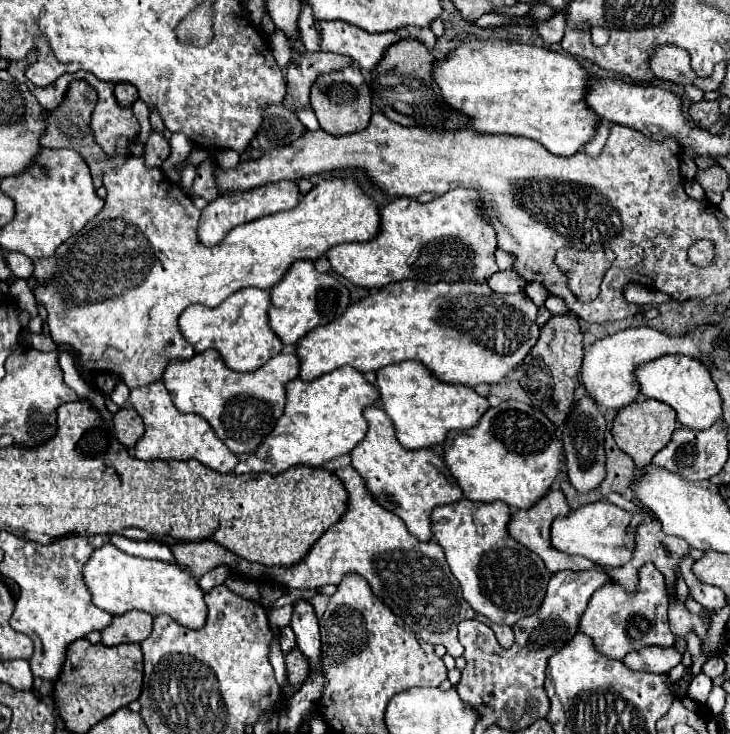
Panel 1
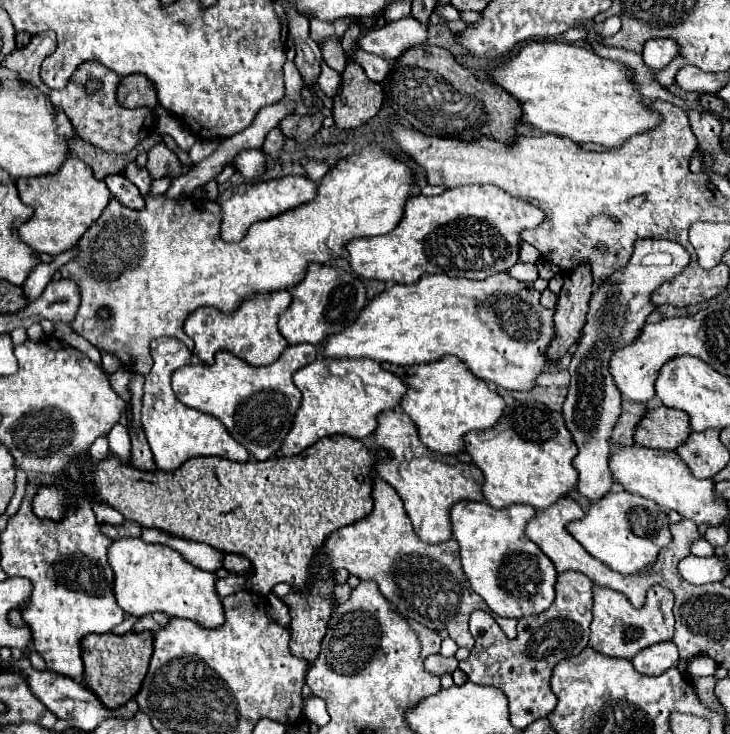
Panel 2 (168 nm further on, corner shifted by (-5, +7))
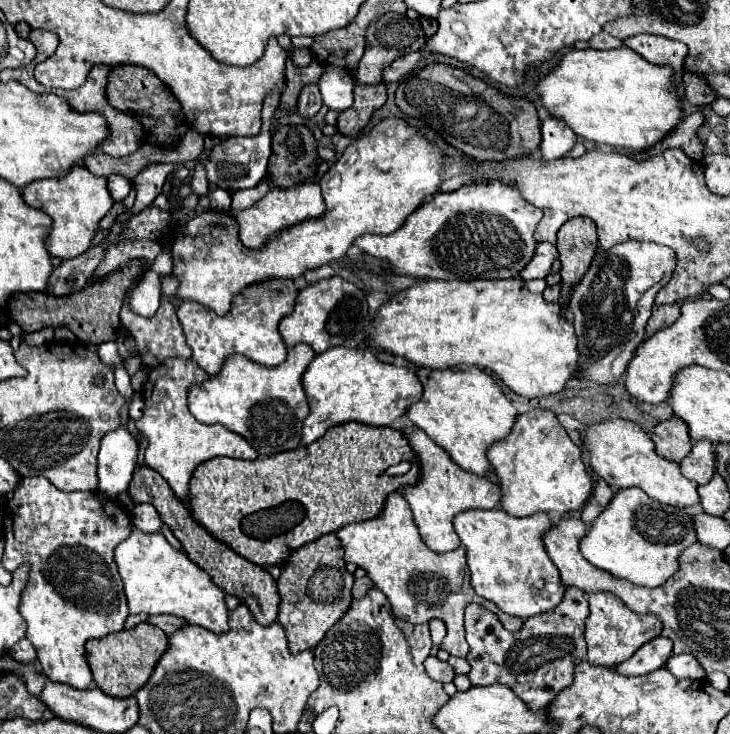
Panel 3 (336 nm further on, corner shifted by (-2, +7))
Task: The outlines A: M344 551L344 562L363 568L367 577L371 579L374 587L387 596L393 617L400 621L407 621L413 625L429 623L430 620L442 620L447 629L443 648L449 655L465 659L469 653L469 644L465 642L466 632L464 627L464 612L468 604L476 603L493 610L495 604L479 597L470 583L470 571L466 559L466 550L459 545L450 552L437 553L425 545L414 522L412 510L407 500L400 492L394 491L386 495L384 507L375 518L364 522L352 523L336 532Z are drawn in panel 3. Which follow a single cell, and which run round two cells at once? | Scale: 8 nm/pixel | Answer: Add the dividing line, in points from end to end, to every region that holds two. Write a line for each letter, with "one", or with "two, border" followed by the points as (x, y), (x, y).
A: one

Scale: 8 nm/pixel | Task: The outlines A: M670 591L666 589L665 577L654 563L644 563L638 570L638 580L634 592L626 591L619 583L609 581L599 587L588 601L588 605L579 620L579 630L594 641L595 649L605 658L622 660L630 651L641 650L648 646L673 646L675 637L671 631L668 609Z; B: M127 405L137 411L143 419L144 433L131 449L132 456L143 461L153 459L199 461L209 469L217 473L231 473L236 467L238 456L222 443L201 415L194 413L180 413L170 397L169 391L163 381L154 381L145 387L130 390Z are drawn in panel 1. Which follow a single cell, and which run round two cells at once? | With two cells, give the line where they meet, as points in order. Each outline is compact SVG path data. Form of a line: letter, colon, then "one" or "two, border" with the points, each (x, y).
A: one
B: one

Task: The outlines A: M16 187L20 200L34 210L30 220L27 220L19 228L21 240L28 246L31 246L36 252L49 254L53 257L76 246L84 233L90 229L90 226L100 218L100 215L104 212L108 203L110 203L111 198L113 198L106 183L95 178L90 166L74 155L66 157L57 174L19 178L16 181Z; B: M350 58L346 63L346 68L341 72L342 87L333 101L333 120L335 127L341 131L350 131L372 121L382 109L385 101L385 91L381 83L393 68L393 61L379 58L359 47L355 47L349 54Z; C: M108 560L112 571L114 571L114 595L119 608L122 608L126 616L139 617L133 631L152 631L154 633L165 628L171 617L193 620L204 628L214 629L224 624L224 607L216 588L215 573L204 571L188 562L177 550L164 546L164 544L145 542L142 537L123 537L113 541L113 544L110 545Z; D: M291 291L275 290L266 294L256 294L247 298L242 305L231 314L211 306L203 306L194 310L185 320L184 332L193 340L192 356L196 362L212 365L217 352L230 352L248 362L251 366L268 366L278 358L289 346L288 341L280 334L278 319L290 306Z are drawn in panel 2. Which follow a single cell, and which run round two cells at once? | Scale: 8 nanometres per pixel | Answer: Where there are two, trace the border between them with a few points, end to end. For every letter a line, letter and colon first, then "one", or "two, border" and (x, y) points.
A: one
B: two, border (350, 58), (360, 65), (369, 79), (380, 83)
C: two, border (139, 617), (153, 612), (166, 613), (170, 617)
D: one

